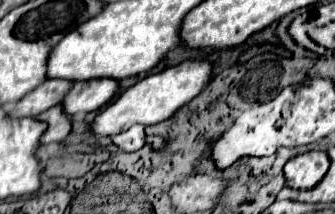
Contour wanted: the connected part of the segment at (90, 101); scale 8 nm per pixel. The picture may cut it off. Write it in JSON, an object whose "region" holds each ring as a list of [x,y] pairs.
{"region":[[[88,80],[76,82],[62,100],[62,110],[66,116],[78,112],[92,112],[102,108],[118,92],[116,80]]]}

